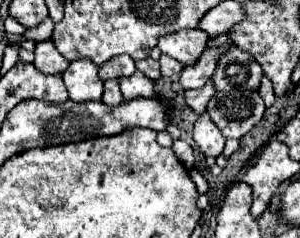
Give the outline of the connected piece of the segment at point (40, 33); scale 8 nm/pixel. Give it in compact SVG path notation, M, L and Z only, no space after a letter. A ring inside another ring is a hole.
M48 17L40 25L34 28L29 28L21 35L21 41L25 39L34 39L37 42L48 40L51 38L55 24Z

